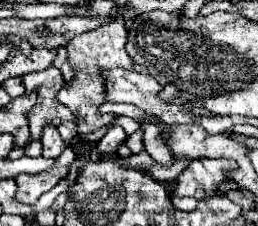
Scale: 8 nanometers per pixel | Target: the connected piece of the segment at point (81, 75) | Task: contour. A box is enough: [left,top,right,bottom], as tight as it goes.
[57,17,133,135]

